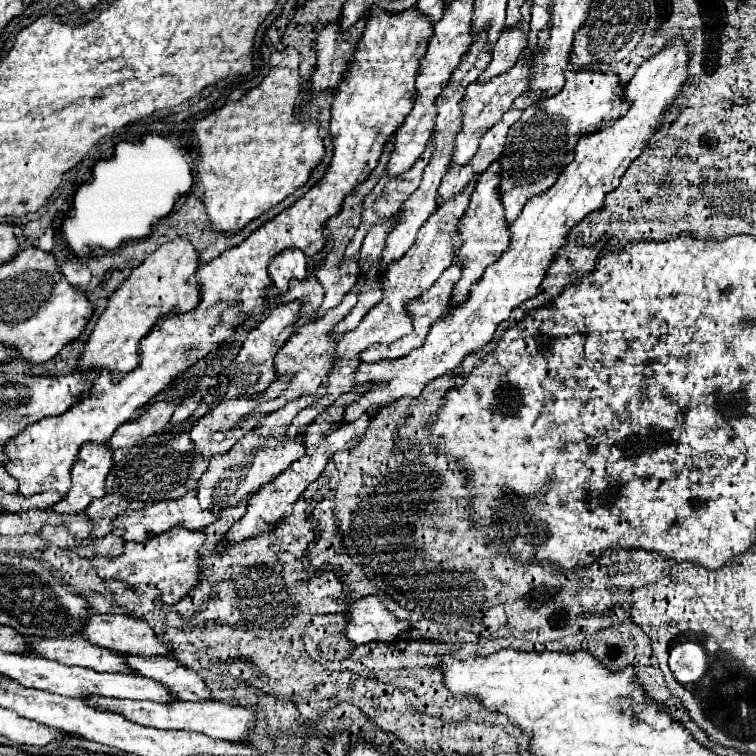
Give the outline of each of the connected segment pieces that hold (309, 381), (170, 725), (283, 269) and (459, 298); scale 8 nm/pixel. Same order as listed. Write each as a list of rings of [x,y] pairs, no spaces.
[[[358,280],[352,286],[350,294],[344,298],[344,302],[340,302],[340,306],[328,310],[328,314],[324,314],[324,318],[320,318],[320,322],[308,322],[308,324],[300,326],[294,332],[294,336],[288,342],[284,342],[284,346],[278,350],[278,354],[274,358],[274,368],[276,368],[276,378],[286,378],[288,376],[288,396],[282,396],[282,398],[276,398],[276,400],[270,400],[270,402],[260,404],[254,410],[254,414],[268,416],[268,414],[280,410],[288,400],[296,400],[302,394],[314,394],[320,388],[320,384],[326,378],[332,362],[336,360],[336,352],[334,352],[336,342],[332,338],[328,338],[328,334],[348,314],[348,310],[352,310],[352,306],[356,304],[356,296],[360,292],[360,286],[362,286],[362,282]]]
[[[86,696],[82,700],[88,706],[104,706],[112,712],[118,712],[136,724],[162,728],[162,730],[194,730],[210,738],[220,738],[220,740],[230,740],[230,742],[240,742],[244,736],[248,736],[252,728],[252,720],[254,720],[254,714],[250,708],[232,706],[232,704],[224,704],[216,700],[200,700],[200,702],[174,700],[170,704],[160,704],[160,702],[150,702],[150,700],[116,700],[116,698],[106,698],[106,696]]]
[[[284,250],[282,254],[276,254],[268,266],[270,270],[270,278],[272,284],[278,290],[286,290],[288,282],[292,278],[296,280],[306,280],[308,278],[308,264],[306,264],[306,256],[302,254],[302,250]]]
[[[492,162],[488,166],[488,170],[484,174],[480,174],[480,180],[472,192],[472,198],[470,198],[470,204],[464,212],[464,216],[460,218],[460,226],[458,226],[458,236],[460,236],[460,242],[462,246],[454,250],[452,254],[452,262],[454,264],[460,264],[462,268],[462,276],[460,280],[456,282],[456,286],[452,288],[452,298],[450,298],[450,304],[448,308],[454,308],[454,306],[460,306],[468,300],[468,294],[470,294],[470,286],[476,284],[484,270],[496,262],[496,258],[508,248],[508,226],[504,226],[504,208],[500,206],[500,200],[496,198],[496,190],[498,190],[498,172],[500,172],[500,166],[496,166],[496,162]]]

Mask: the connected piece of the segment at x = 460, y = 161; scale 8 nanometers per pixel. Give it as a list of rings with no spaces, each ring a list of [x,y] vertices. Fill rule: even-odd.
[[[516,62],[516,66],[512,66],[512,70],[484,82],[484,84],[470,84],[466,88],[466,94],[460,102],[460,110],[462,110],[462,130],[456,134],[456,140],[454,140],[454,154],[452,154],[452,160],[448,164],[448,168],[454,168],[454,166],[464,166],[470,162],[470,158],[474,156],[478,144],[480,144],[480,138],[484,136],[484,132],[494,126],[502,114],[508,110],[508,106],[512,104],[512,100],[526,92],[528,90],[528,72],[530,72],[530,62]]]

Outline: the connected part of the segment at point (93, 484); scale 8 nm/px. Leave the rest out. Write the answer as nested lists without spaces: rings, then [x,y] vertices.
[[[84,444],[72,464],[72,486],[52,510],[58,514],[76,514],[92,500],[104,496],[104,480],[112,466],[112,456],[102,444]]]

